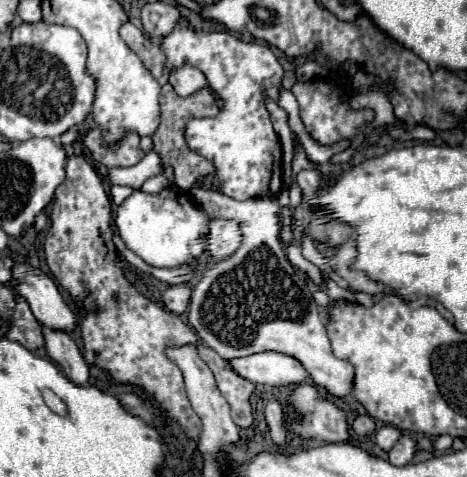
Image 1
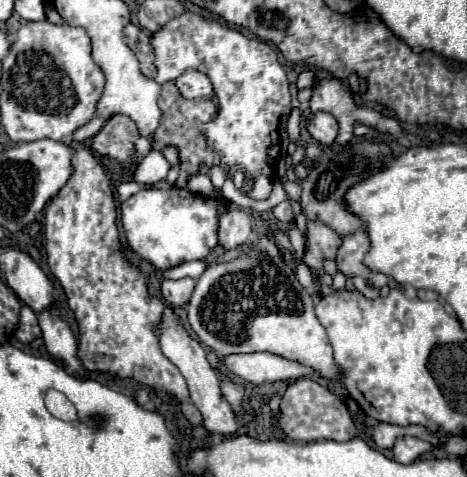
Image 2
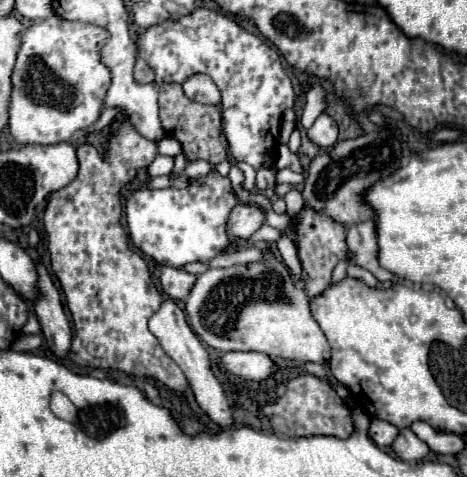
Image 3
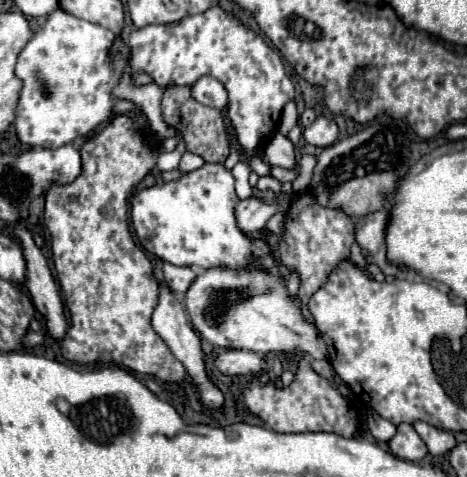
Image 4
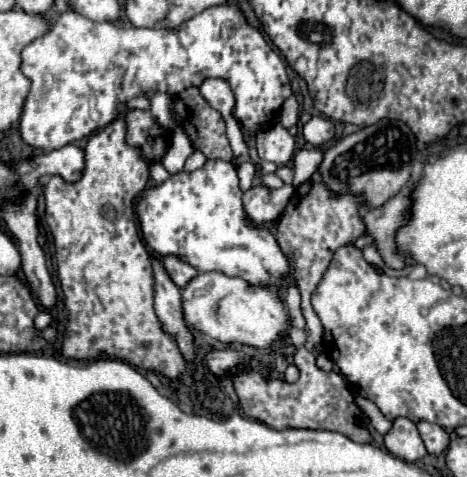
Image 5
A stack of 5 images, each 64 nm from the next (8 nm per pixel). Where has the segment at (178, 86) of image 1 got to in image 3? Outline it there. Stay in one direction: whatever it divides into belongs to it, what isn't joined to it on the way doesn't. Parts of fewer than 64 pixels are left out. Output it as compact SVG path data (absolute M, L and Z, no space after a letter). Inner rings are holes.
M196 74L196 76L188 78L182 86L184 86L184 94L190 100L194 100L194 102L210 104L210 106L218 106L222 102L222 96L220 96L218 86L206 74Z

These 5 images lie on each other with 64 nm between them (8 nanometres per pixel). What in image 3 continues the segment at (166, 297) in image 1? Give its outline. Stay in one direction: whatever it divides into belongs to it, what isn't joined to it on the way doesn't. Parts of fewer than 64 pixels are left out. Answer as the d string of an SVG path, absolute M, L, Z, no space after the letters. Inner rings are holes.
M162 266L162 288L168 294L168 298L172 300L182 300L188 296L190 288L196 282L196 276L182 270L182 268L170 268L170 266Z

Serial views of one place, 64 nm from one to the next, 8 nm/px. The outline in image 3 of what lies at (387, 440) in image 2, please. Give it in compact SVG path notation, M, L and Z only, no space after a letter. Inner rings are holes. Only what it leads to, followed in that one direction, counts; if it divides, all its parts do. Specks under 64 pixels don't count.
M374 418L372 424L370 424L370 438L378 446L390 446L394 442L396 434L398 434L398 428L392 426L392 424L388 424L388 422L384 422L384 420Z

